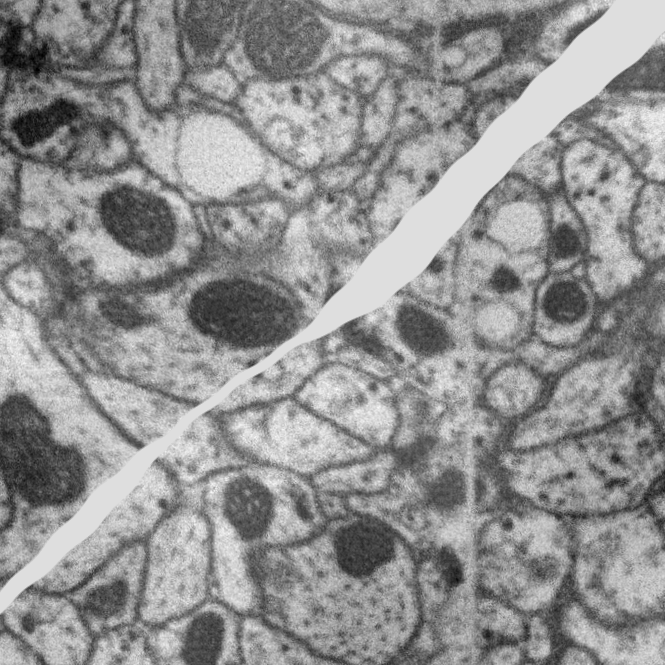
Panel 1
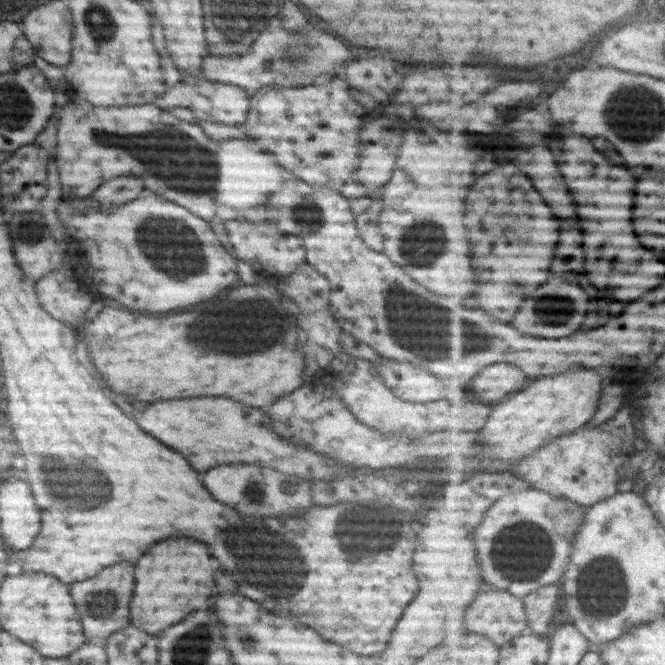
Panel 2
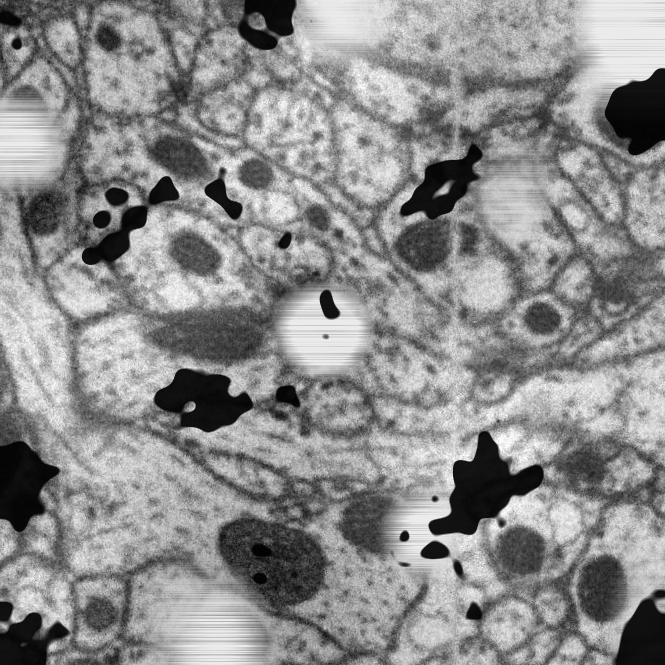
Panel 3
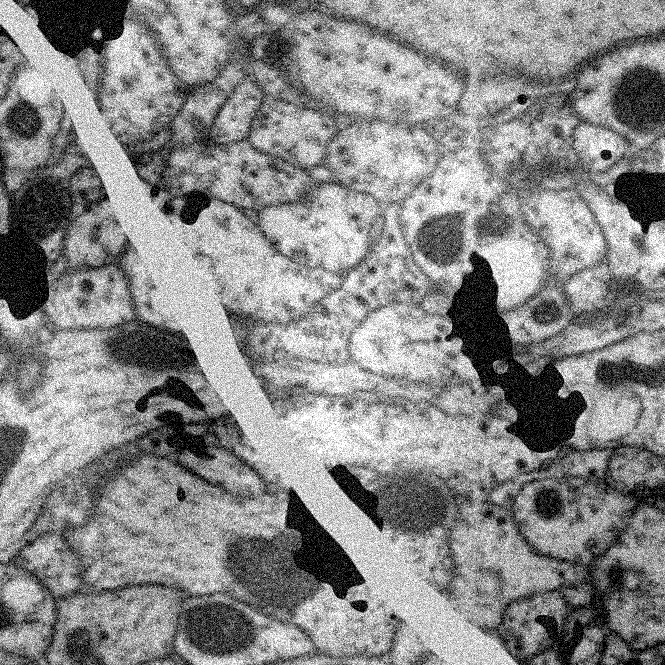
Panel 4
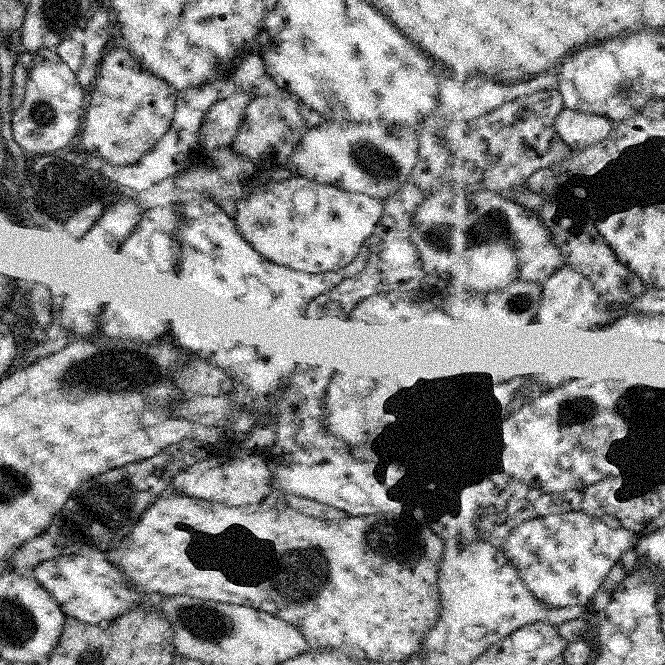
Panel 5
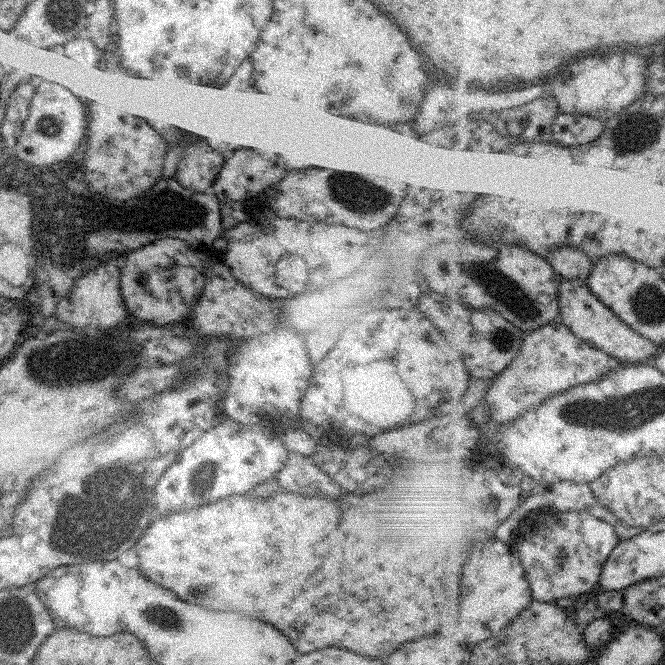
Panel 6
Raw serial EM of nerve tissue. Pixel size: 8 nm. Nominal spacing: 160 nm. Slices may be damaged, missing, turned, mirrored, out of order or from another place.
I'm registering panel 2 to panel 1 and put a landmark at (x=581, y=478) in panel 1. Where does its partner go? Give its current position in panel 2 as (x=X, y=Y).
(x=564, y=459)

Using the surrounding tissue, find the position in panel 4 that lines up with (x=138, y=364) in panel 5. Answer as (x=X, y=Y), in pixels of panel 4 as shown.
(x=128, y=346)

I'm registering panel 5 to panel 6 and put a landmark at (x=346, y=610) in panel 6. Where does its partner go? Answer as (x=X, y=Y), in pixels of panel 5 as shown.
(x=348, y=608)

